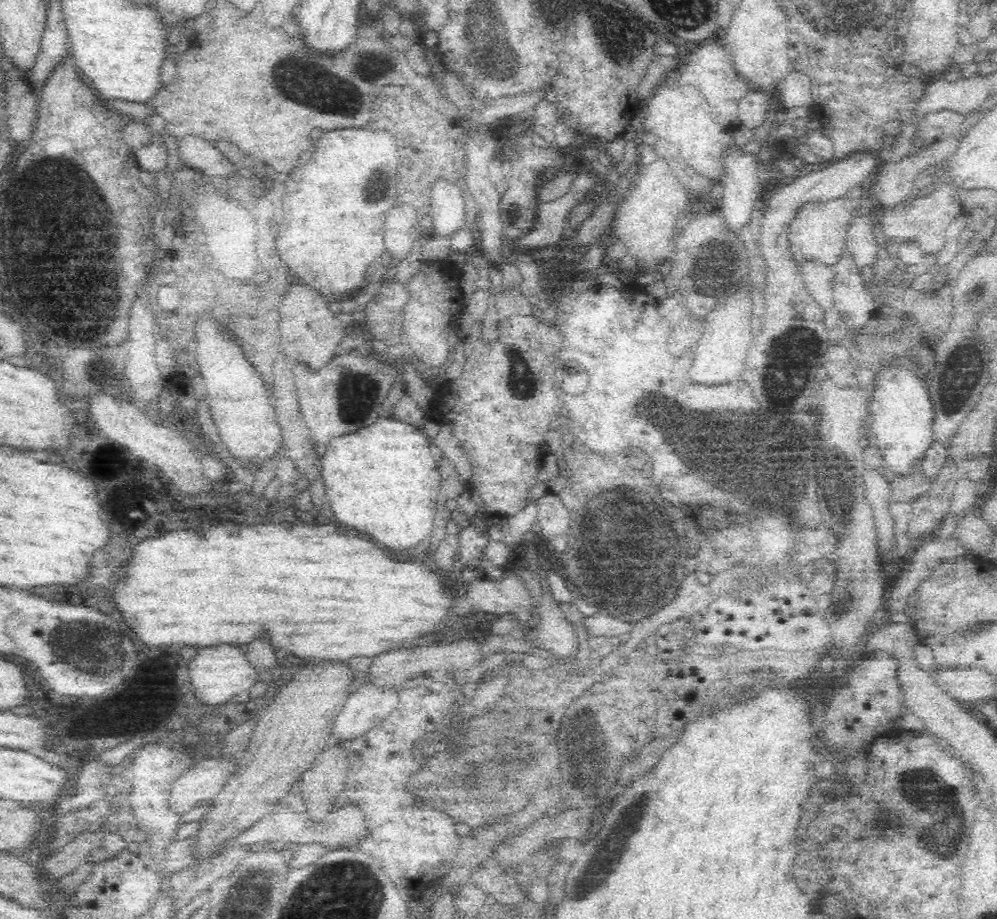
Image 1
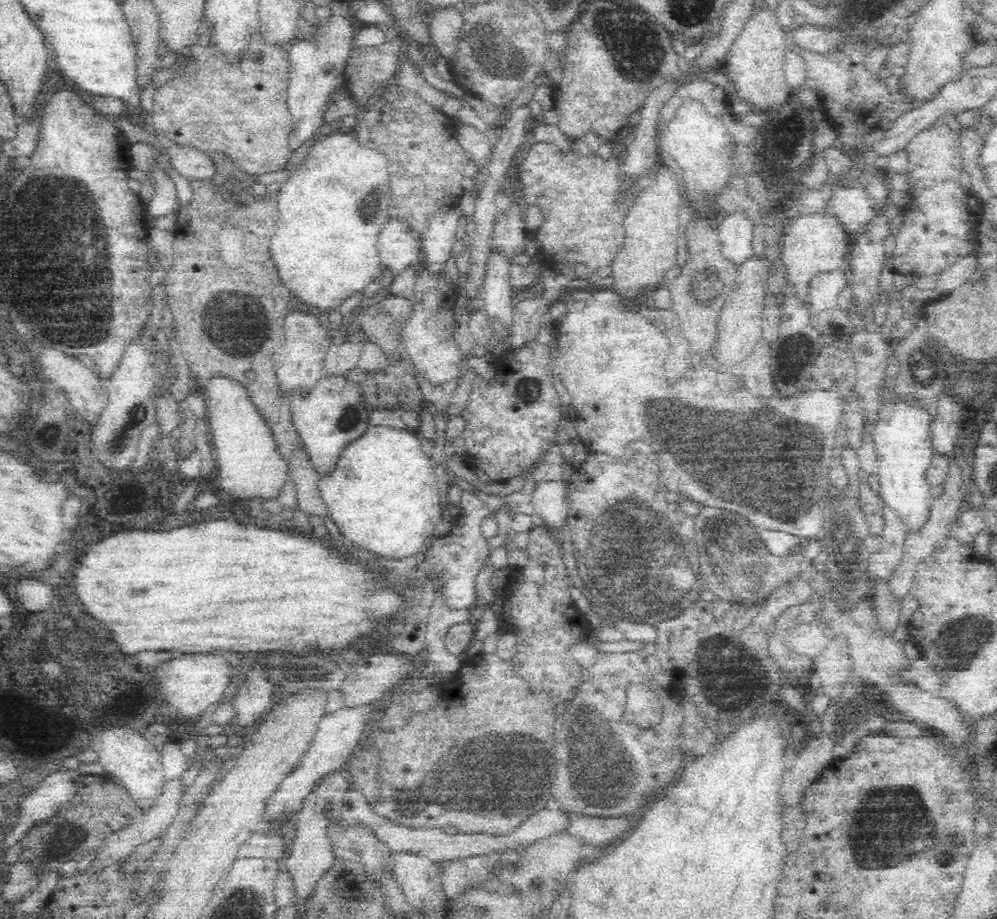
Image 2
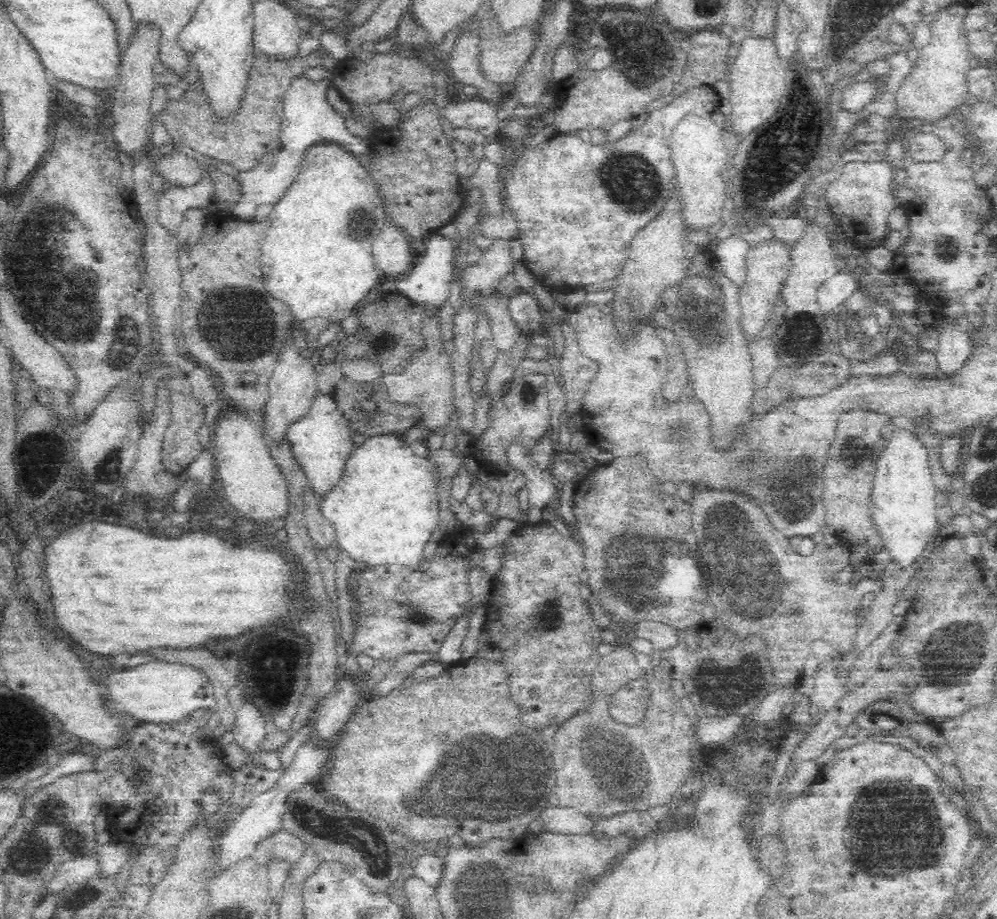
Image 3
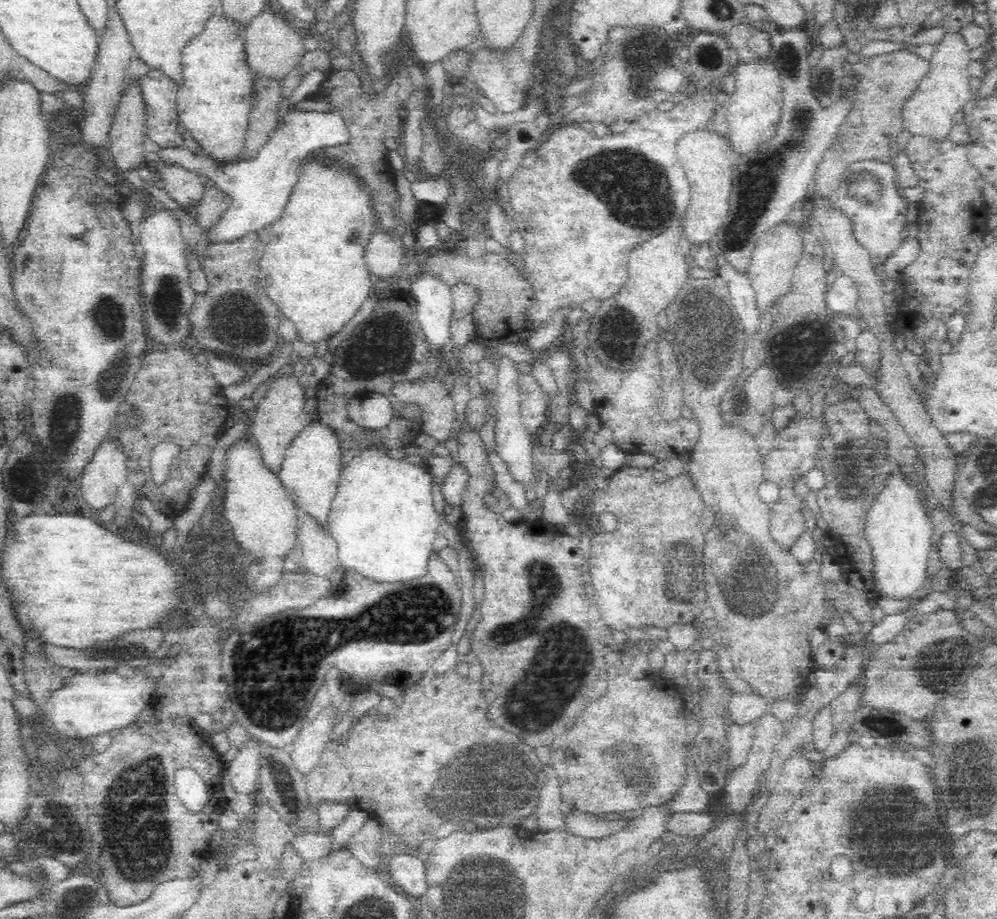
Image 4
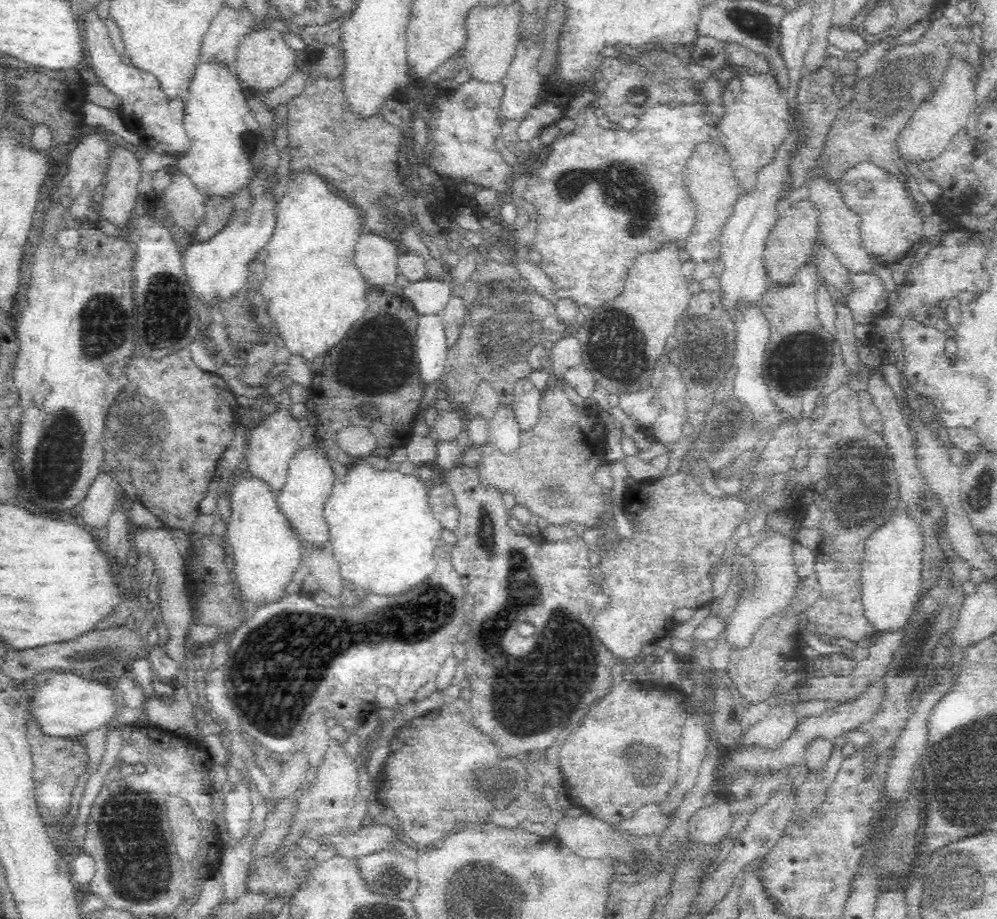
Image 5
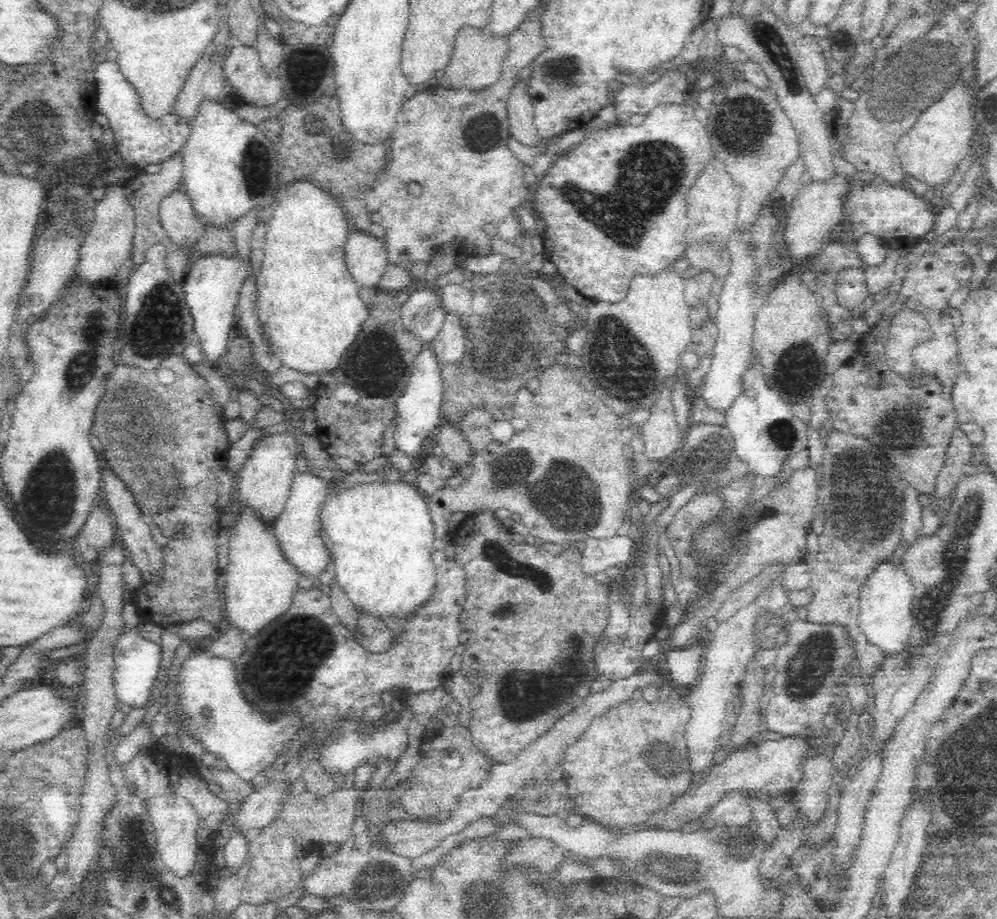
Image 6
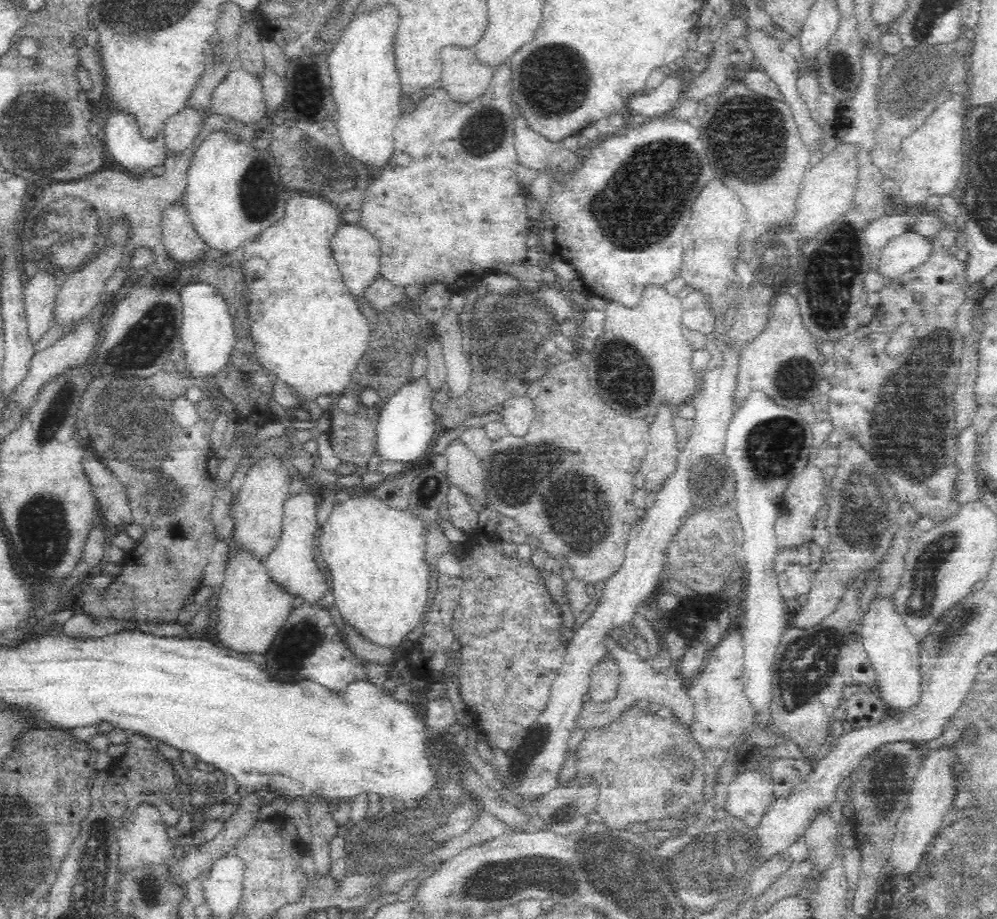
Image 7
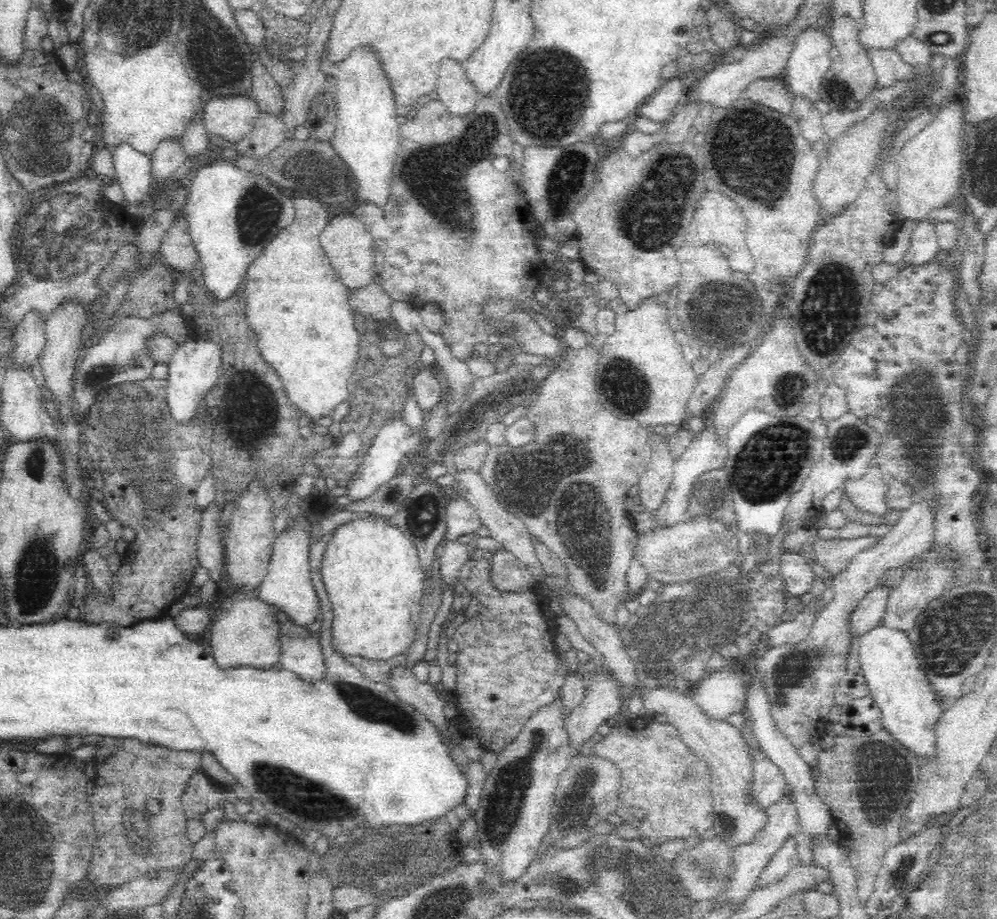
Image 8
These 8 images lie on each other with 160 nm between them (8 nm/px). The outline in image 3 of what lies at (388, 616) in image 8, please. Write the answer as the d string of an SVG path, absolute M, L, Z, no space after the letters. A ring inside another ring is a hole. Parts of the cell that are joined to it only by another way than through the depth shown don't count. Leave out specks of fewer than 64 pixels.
M394 433L368 435L358 448L353 448L336 484L326 494L319 496L320 510L336 528L336 540L354 560L364 560L370 564L420 564L422 550L438 527L438 473L434 462L428 457L414 454L411 450L404 442L404 437Z

